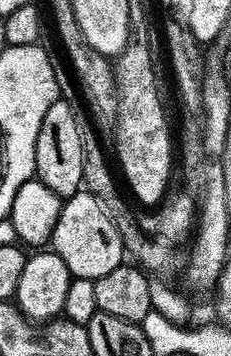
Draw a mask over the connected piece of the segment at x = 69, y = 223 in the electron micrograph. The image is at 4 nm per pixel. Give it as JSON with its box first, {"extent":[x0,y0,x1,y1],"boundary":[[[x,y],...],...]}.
{"extent":[49,191,124,281],"boundary":[[[85,191],[73,193],[63,200],[60,219],[56,219],[56,227],[49,244],[52,252],[64,259],[64,267],[68,267],[71,278],[95,281],[100,279],[100,275],[108,275],[108,271],[124,261],[120,231],[116,231],[114,218],[106,212],[98,198]]]}

